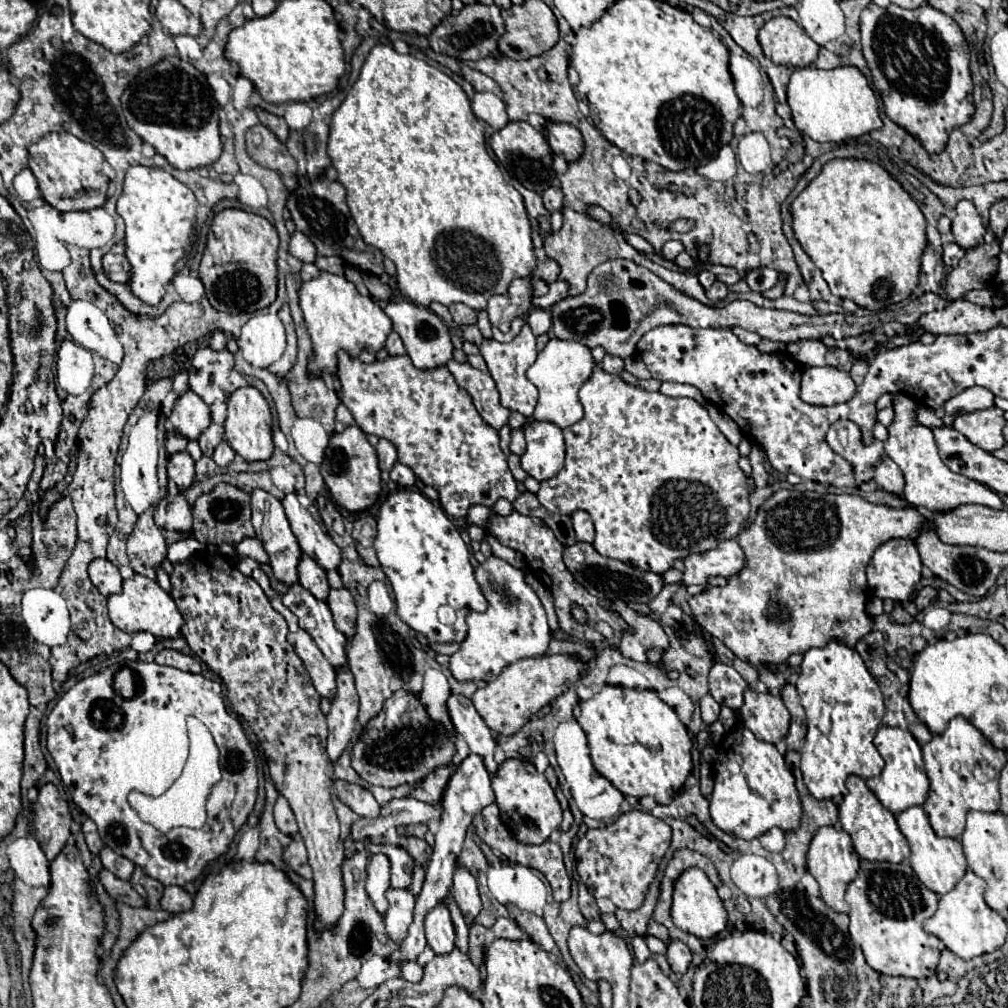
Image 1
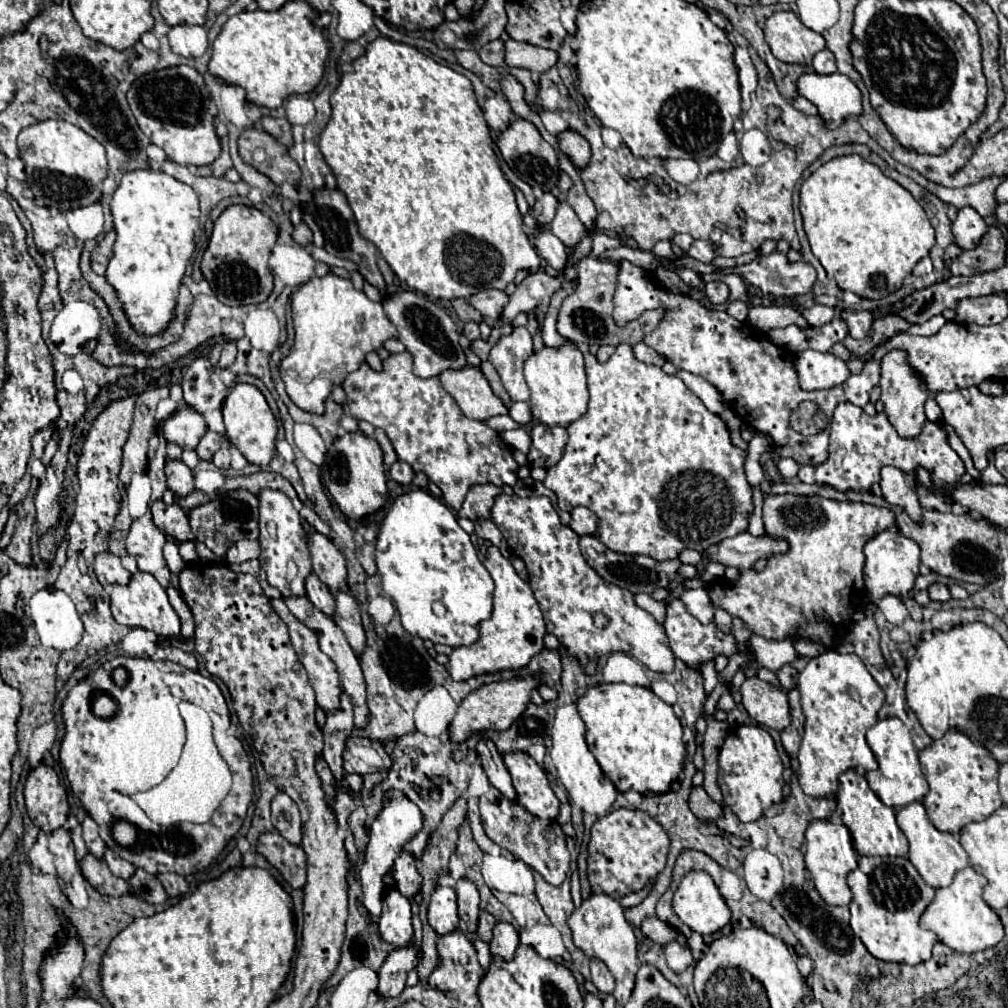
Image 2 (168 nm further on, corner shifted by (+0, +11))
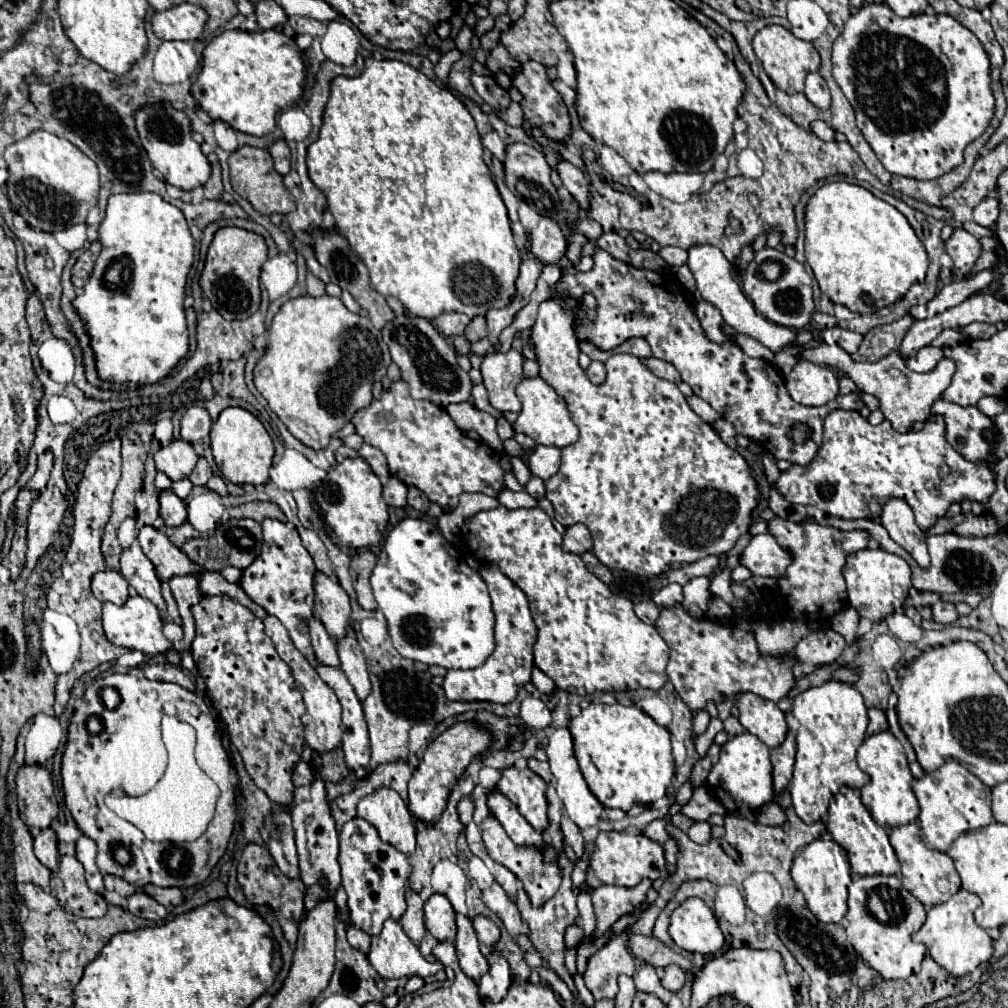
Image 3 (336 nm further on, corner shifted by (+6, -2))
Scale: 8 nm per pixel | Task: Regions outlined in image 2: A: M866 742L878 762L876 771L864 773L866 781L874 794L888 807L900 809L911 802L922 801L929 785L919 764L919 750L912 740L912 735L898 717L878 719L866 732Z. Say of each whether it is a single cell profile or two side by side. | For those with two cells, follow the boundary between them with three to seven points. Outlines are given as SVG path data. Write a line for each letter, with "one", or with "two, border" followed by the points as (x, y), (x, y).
A: one

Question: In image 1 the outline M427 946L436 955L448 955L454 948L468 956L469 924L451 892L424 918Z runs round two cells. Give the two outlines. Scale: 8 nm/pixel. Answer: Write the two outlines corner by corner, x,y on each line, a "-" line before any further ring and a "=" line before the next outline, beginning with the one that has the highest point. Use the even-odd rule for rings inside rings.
451,892
444,898
443,903
448,906
452,924
454,924
455,929
455,948
457,948
461,953
468,956
469,953
469,924
466,924
464,920
464,915
460,911
460,907
456,904
=
438,903
424,918
427,946
436,955
448,955
455,948
455,929
446,903

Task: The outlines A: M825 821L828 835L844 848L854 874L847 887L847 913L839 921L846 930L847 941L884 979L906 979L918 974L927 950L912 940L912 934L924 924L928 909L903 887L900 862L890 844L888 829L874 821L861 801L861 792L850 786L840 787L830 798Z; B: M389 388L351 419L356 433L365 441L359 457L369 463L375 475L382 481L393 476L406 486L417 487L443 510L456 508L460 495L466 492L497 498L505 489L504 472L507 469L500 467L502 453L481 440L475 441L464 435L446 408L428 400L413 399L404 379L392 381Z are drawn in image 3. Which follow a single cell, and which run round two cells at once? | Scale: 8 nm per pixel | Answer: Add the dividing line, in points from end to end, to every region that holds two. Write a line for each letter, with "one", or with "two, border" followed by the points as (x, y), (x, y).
A: two, border (854, 875), (878, 873), (899, 875)
B: two, border (365, 444), (371, 444), (381, 452), (385, 457), (387, 468), (391, 475)

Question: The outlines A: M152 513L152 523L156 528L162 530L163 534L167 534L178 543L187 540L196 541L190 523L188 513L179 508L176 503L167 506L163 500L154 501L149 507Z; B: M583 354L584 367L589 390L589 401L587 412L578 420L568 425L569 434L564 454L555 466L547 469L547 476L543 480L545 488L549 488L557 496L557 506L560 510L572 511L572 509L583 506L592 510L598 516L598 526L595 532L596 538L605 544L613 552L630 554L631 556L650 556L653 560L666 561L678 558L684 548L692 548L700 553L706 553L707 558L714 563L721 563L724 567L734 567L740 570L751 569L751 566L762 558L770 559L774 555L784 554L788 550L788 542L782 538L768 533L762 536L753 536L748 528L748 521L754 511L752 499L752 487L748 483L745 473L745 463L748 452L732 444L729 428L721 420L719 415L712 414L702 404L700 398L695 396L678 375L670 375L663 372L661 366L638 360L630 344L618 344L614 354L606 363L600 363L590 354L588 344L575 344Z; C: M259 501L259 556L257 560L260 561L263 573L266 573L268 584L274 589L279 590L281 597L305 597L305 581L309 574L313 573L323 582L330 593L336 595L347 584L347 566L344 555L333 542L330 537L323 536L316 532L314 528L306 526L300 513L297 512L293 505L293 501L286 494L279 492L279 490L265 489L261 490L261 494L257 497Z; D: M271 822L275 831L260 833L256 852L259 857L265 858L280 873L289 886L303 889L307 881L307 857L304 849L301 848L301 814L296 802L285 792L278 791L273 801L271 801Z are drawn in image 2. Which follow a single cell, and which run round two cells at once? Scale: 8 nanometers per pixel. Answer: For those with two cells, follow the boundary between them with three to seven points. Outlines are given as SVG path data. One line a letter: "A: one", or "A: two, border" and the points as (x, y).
A: one
B: two, border (745, 531), (722, 539), (705, 552)
C: two, border (306, 526), (304, 528), (308, 535), (308, 550), (313, 572)
D: two, border (275, 831), (291, 844), (300, 845)

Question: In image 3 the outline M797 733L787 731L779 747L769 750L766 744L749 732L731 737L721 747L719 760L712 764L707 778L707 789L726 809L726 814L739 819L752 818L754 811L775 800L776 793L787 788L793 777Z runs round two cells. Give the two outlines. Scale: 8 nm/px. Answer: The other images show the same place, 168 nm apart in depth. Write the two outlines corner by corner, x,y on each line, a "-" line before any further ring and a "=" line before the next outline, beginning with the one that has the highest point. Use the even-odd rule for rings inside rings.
746,731
722,745
719,760
712,764
708,774
707,789
726,809
726,814
739,819
752,818
754,811
775,800
772,770
769,748
=
787,731
786,738
779,747
770,750
770,762
773,765
773,786
776,793
787,788
793,777
796,755
797,733

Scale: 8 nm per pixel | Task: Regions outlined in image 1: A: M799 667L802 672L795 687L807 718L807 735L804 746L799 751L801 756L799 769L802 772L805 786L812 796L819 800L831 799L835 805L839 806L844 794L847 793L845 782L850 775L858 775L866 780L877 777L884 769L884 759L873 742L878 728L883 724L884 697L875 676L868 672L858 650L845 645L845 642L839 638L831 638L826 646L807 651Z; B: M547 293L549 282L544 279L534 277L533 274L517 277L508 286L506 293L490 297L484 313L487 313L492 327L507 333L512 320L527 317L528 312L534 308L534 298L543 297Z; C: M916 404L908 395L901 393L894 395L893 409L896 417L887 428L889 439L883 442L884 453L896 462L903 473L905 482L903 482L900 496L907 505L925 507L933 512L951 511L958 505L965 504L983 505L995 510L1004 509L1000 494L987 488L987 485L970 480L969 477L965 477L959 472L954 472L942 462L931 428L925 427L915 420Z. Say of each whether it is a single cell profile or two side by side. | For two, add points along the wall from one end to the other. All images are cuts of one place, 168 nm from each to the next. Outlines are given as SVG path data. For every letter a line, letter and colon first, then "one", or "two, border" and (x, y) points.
A: one
B: one
C: one

